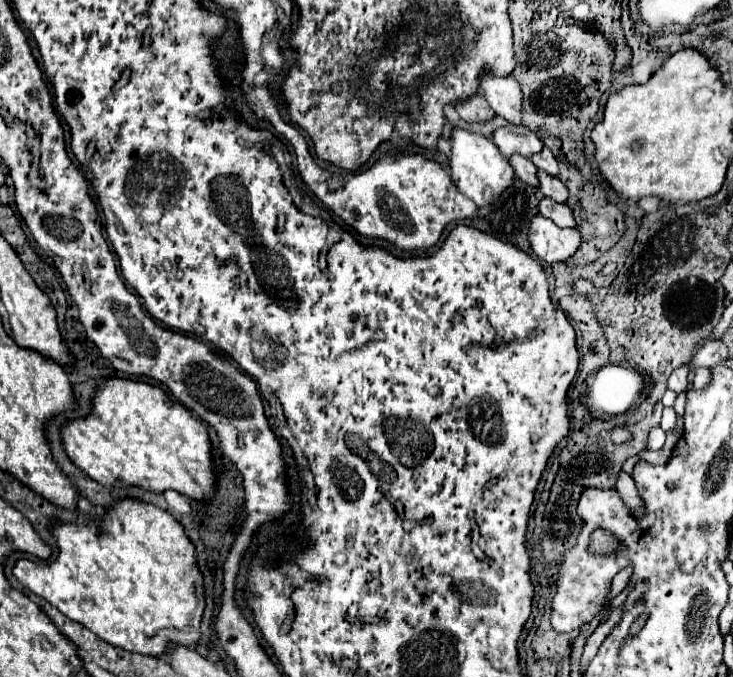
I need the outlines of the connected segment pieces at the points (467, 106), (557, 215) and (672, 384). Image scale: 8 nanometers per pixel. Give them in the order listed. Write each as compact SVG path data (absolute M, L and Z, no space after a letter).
M473 95L471 99L457 103L455 109L457 109L459 117L467 123L483 123L483 121L491 121L495 117L495 113L491 111L491 107L483 99L483 95Z
M543 199L539 203L539 213L547 219L551 219L555 225L559 227L577 227L575 223L575 217L573 217L573 211L569 205L561 205L561 203L555 203L551 199Z
M689 365L685 367L679 367L673 371L673 375L669 377L669 383L667 383L667 389L675 391L677 395L683 393L687 389L687 375L689 375Z

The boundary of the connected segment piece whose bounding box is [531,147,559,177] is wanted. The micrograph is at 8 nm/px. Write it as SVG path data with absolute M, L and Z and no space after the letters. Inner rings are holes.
M545 147L541 153L531 155L531 161L535 163L535 167L543 169L545 173L549 173L549 175L553 175L553 177L559 175L559 171L557 171L557 159L553 157L551 151L547 151L547 147Z

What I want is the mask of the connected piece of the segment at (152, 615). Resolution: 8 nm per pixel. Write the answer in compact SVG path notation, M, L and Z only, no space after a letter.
M123 499L119 503L115 503L115 507L109 507L107 509L107 515L105 517L99 517L99 519L89 519L87 523L83 525L75 525L75 523L67 523L67 525L53 525L51 527L51 533L53 537L57 539L57 545L59 545L59 555L55 561L51 563L31 563L29 559L21 559L17 561L15 565L15 577L25 585L29 587L35 595L47 599L53 607L57 607L65 617L81 623L83 627L87 627L91 633L95 633L97 637L101 637L103 641L111 643L111 645L117 645L121 649L127 649L131 653L141 653L141 655L151 655L151 657L161 657L161 655L167 655L169 653L169 643L173 645L183 645L183 647L189 647L189 649L195 649L199 645L199 639L201 639L201 617L203 617L203 611L205 611L205 581L203 581L203 573L197 565L197 555L195 555L195 545L191 543L191 539L185 535L181 523L167 511L155 507L155 505L145 505L145 503L139 503L139 501L133 501L133 499Z

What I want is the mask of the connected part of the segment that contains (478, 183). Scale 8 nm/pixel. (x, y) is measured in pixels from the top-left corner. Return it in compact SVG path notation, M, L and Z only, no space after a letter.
M455 129L451 137L451 177L463 195L473 199L479 207L485 207L491 199L495 199L495 195L501 195L507 187L511 187L515 173L491 139Z

